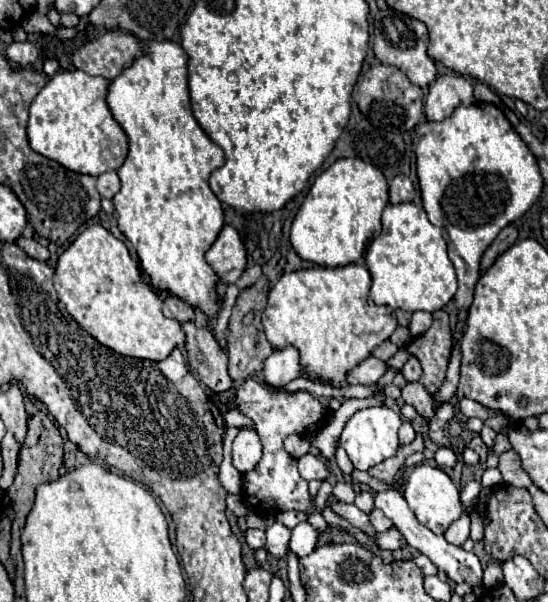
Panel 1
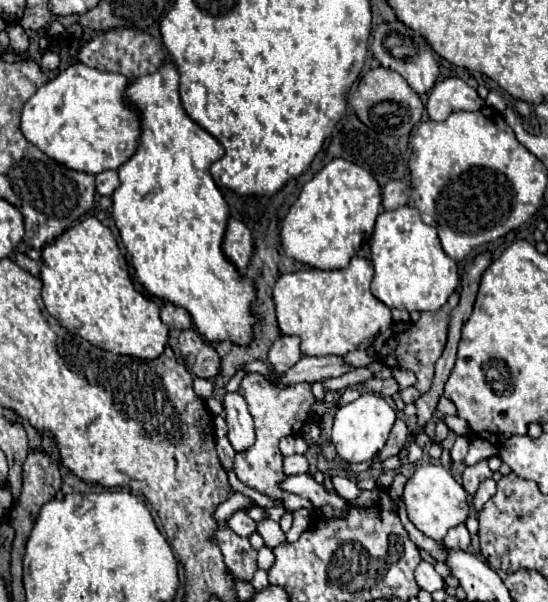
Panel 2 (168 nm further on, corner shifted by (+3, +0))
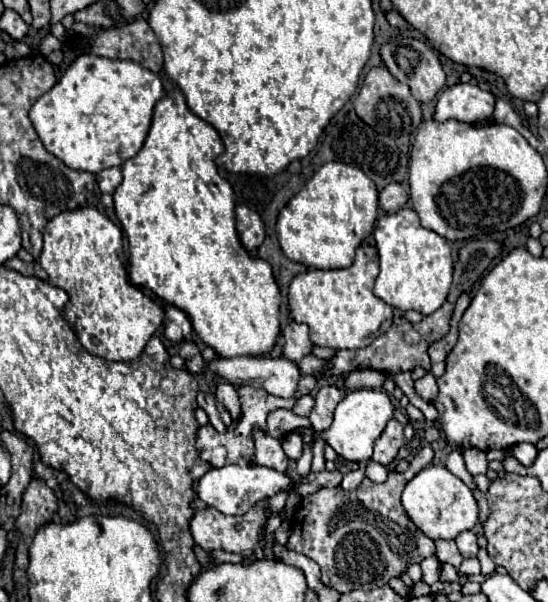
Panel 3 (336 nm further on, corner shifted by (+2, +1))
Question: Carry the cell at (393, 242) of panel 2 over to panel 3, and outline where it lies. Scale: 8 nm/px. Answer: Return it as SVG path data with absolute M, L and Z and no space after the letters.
M409 207L383 215L377 221L373 237L381 263L381 273L375 281L373 293L401 311L415 309L423 315L437 311L445 303L452 285L454 261L449 243L435 231L421 227L417 213Z

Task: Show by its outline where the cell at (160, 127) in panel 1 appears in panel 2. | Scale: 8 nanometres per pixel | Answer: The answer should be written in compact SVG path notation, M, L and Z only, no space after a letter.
M166 64L154 74L134 78L126 90L128 102L142 112L142 138L136 154L118 168L122 184L112 194L112 216L132 258L136 282L140 282L152 296L188 310L194 326L210 344L230 340L232 344L248 346L254 340L254 324L258 322L258 316L252 312L256 286L254 280L240 274L222 252L228 204L208 172L210 164L224 156L224 148L184 112L178 96L178 78L176 66Z

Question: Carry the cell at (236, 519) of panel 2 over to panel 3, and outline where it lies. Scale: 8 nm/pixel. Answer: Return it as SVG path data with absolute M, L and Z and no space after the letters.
M225 465L221 469L213 467L211 471L207 471L195 491L197 491L197 497L201 501L205 501L207 505L219 509L221 513L225 515L231 515L231 517L237 517L237 515L245 515L251 507L255 507L259 501L265 501L273 495L277 495L279 491L291 491L295 485L295 479L289 475L289 473L279 473L275 469L269 469L269 467L261 467L261 465Z

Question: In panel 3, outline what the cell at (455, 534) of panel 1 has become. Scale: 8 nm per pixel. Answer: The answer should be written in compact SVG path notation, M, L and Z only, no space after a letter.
M463 531L457 535L455 539L459 551L463 557L475 557L477 555L477 539L475 539L475 531Z

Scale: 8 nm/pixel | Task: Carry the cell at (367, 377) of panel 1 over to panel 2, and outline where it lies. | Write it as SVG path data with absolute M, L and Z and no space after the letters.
M302 356L288 372L284 374L276 374L272 372L270 366L270 374L274 376L272 382L282 382L286 386L298 384L298 382L316 382L316 380L328 380L328 378L336 378L342 376L346 372L350 372L352 368L348 364L344 364L342 358L338 356Z

